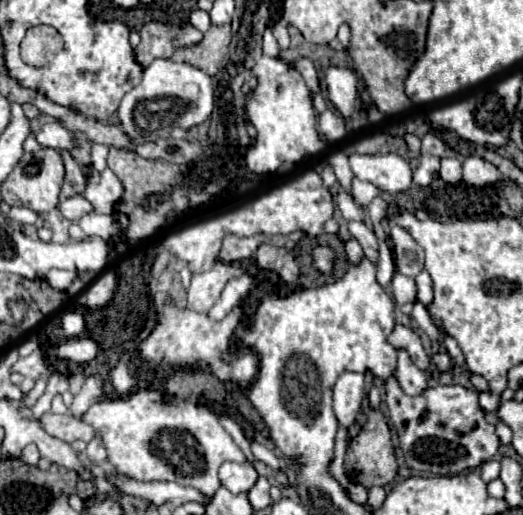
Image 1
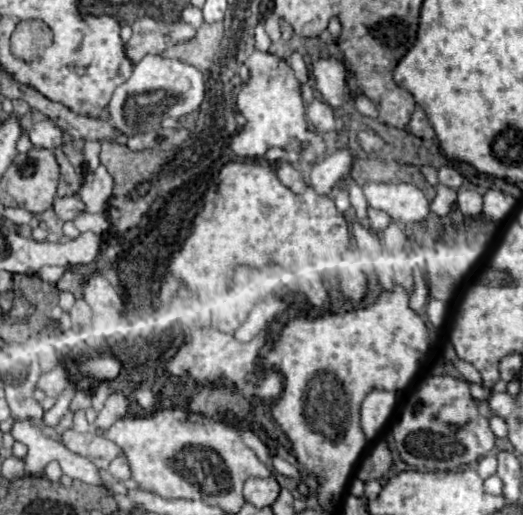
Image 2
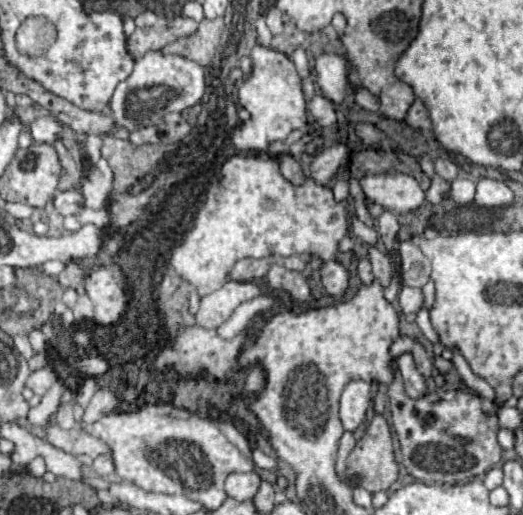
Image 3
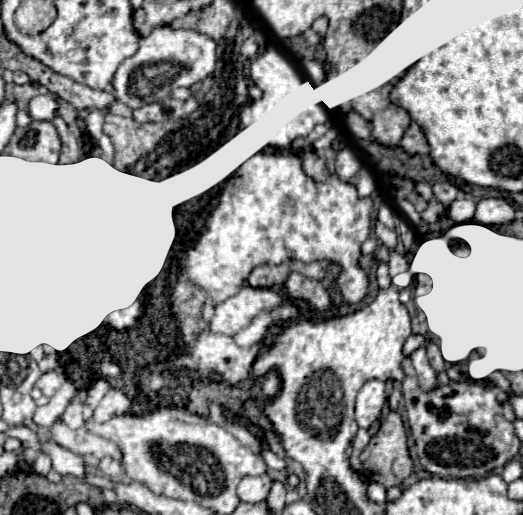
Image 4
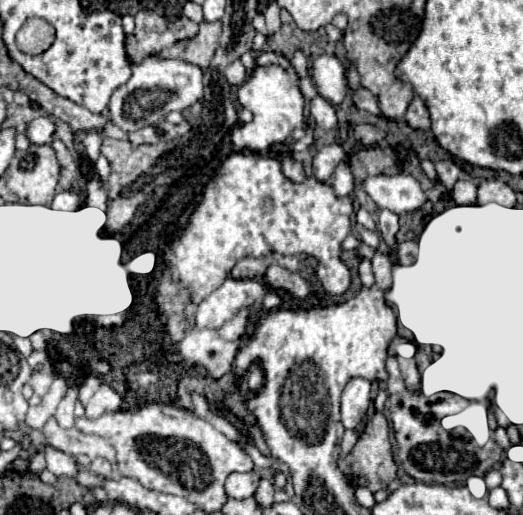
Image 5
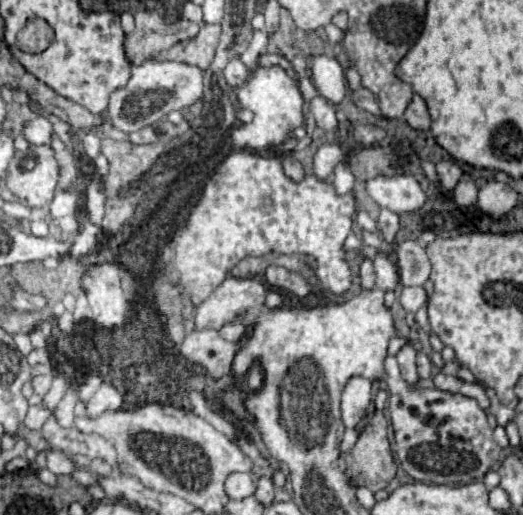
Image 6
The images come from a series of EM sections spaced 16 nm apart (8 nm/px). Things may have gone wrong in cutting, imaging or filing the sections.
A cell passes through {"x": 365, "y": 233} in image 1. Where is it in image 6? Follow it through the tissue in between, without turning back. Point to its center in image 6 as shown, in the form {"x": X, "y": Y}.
{"x": 387, "y": 278}

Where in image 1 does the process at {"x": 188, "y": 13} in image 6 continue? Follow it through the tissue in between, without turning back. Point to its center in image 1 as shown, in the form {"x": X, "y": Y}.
{"x": 199, "y": 19}

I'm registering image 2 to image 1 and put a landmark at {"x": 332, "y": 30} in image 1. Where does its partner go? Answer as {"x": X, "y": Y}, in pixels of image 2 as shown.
{"x": 322, "y": 23}

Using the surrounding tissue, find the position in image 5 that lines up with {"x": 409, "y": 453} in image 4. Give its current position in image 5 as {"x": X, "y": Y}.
{"x": 394, "y": 458}

